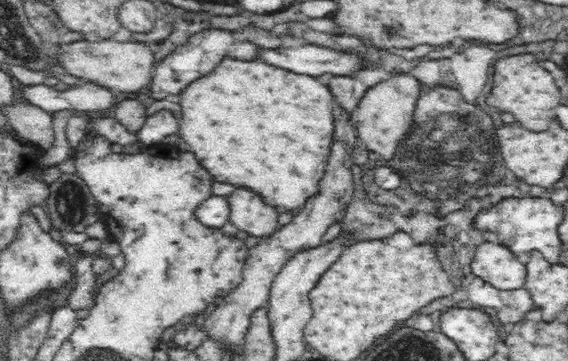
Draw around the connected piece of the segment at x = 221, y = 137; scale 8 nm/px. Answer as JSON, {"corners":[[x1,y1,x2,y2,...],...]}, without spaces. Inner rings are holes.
{"corners":[[225,57,209,75,196,79,179,95,182,115,178,120,178,135,191,147,197,161,209,171,213,181,251,189,263,197,267,206,289,213,301,211,309,197,320,193,319,181,325,175,335,131,335,99,327,84,321,84,309,75,295,75,271,67,263,61]]}

